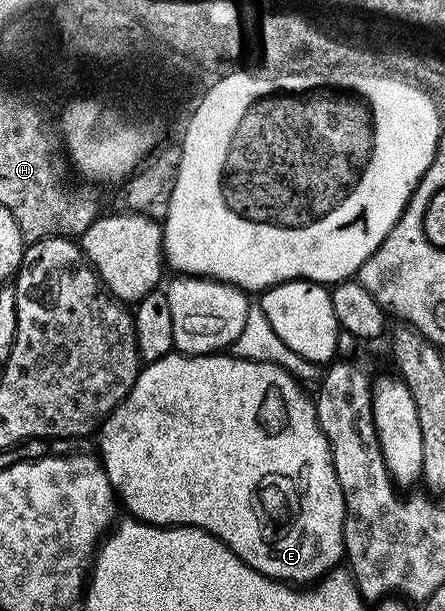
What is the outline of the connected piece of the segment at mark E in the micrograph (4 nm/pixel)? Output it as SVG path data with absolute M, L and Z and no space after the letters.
M174 352L163 360L142 365L131 392L127 392L124 400L109 413L99 431L101 467L107 472L107 480L113 485L113 493L117 495L120 505L124 509L126 506L129 509L126 511L138 522L148 522L151 526L194 526L206 530L227 548L231 548L239 560L255 568L255 572L273 578L276 582L292 584L298 588L320 582L330 570L338 569L345 553L345 501L343 488L339 488L339 476L335 476L335 464L331 460L327 436L323 436L319 428L317 403L310 391L308 394L304 388L306 387L292 373L273 362L236 358L229 352L192 356Z

